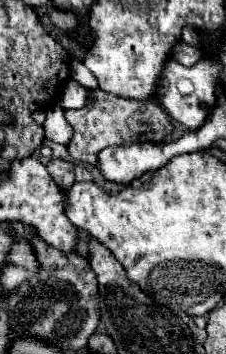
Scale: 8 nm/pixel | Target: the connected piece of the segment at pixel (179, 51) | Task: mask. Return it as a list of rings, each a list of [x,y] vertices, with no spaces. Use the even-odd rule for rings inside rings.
[[[184,42],[176,44],[176,48],[174,48],[174,60],[180,62],[180,64],[184,64],[184,66],[192,66],[200,58],[202,58],[202,52],[198,48],[194,48],[194,46],[184,44]]]

